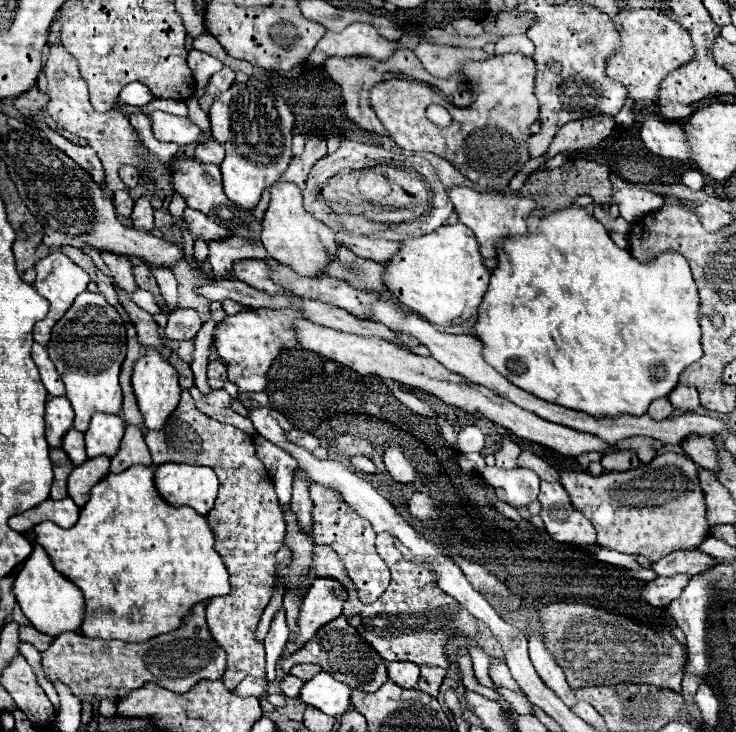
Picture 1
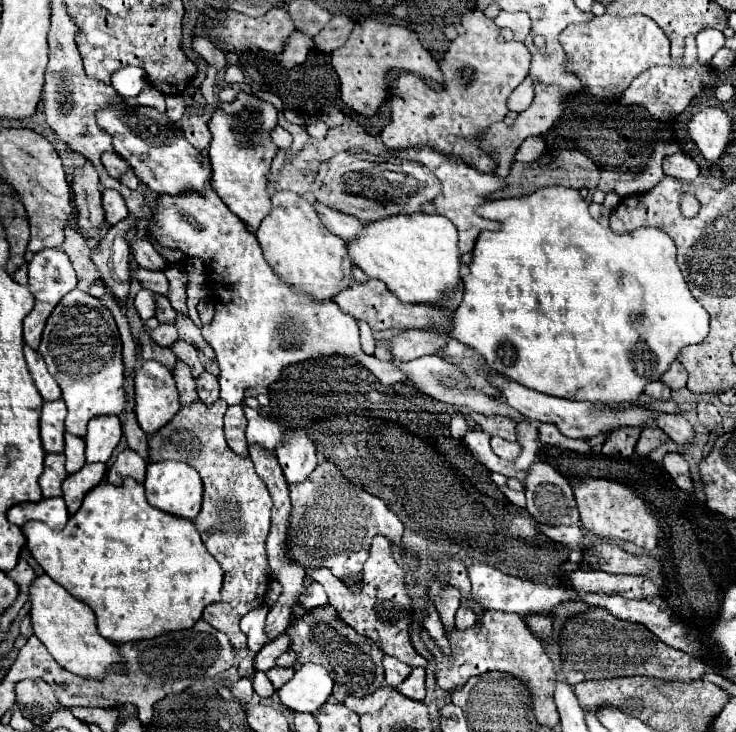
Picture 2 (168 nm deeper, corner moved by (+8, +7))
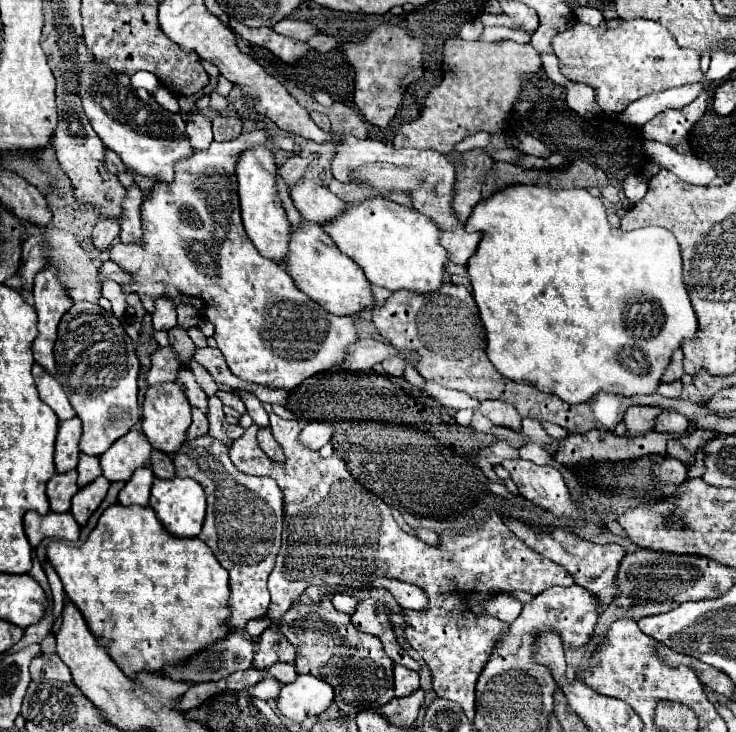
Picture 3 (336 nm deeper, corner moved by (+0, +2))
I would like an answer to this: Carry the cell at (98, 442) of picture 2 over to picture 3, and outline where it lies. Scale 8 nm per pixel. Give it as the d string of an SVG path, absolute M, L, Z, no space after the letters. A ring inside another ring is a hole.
M131 430L123 438L119 438L99 460L103 468L103 476L109 482L127 482L131 480L131 474L139 466L147 466L151 462L151 444L143 434L137 430Z

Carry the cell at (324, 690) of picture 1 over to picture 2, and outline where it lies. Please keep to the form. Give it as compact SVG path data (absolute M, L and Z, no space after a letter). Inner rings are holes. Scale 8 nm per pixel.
M305 663L295 669L293 679L287 681L277 693L287 709L315 713L321 705L325 705L331 689L333 681L323 667Z

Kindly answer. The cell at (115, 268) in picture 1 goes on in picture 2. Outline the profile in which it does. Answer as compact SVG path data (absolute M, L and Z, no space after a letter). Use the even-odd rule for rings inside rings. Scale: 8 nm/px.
M85 161L83 167L75 169L71 187L75 193L75 205L79 209L79 215L77 215L79 231L85 233L89 239L99 241L101 229L105 227L105 213L101 203L97 169L95 165L91 165L91 161Z

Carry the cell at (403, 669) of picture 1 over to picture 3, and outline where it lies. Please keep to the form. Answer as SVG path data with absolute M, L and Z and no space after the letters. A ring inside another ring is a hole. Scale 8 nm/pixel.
M395 664L395 696L397 698L409 696L417 688L419 688L419 674L401 664Z

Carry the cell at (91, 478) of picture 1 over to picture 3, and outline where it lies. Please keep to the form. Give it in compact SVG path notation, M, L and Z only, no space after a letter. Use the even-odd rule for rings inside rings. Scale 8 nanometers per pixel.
M99 476L95 482L87 484L85 488L81 488L75 498L73 498L73 506L71 506L71 514L75 518L75 522L79 526L85 526L87 520L91 518L91 514L99 508L99 504L103 502L105 494L109 490L109 480Z

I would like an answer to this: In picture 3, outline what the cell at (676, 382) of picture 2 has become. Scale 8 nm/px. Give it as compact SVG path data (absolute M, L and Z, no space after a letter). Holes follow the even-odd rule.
M675 350L675 354L671 356L671 362L667 366L667 372L663 372L661 382L673 382L679 380L683 376L683 352Z

